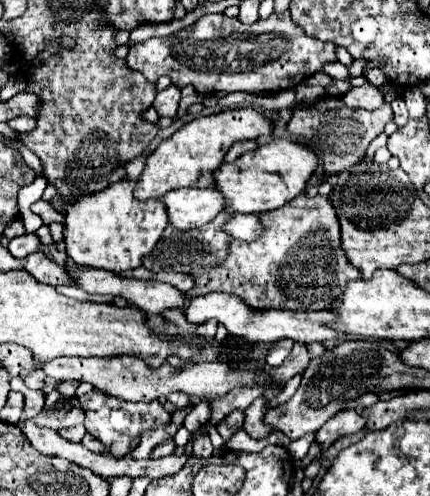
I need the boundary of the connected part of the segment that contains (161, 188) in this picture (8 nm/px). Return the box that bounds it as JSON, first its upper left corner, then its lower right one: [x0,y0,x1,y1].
[135,109,271,201]

